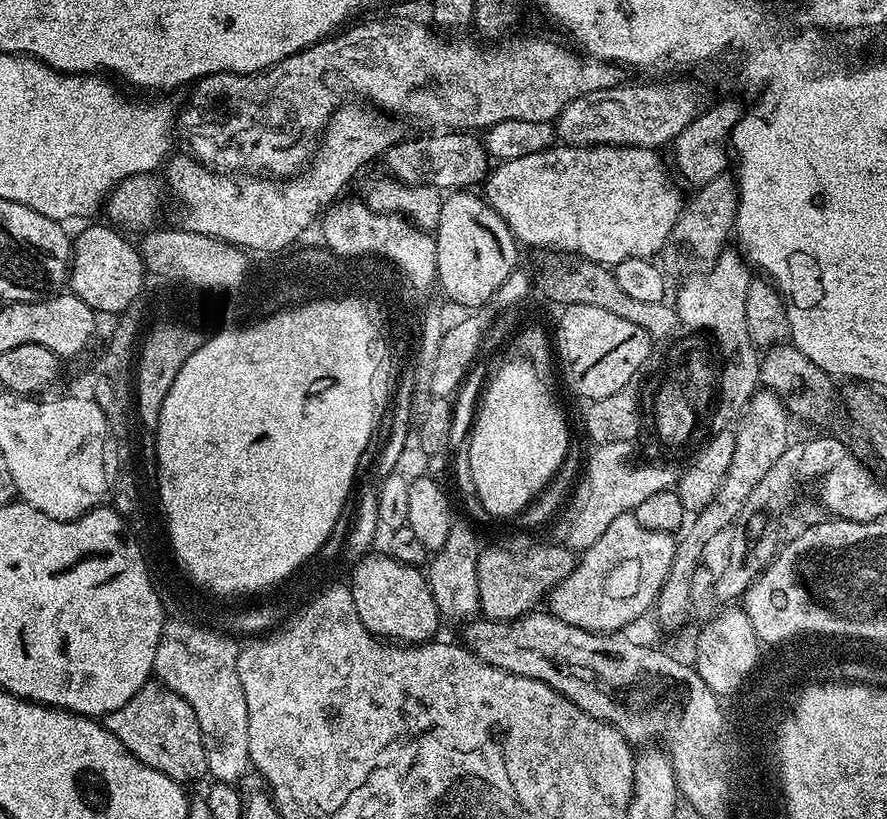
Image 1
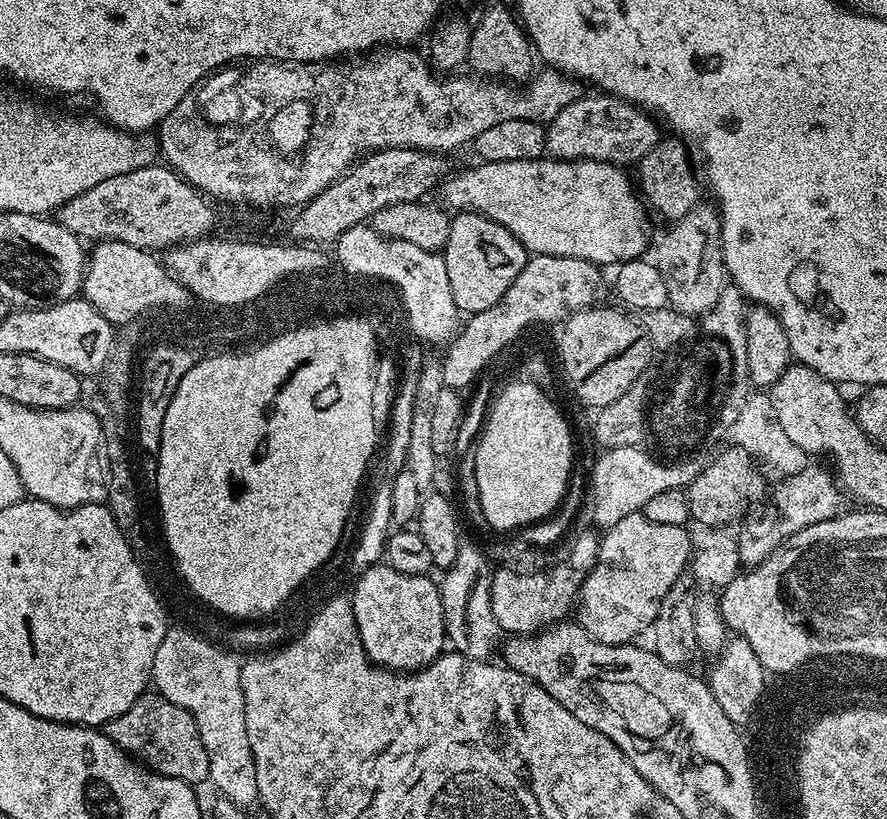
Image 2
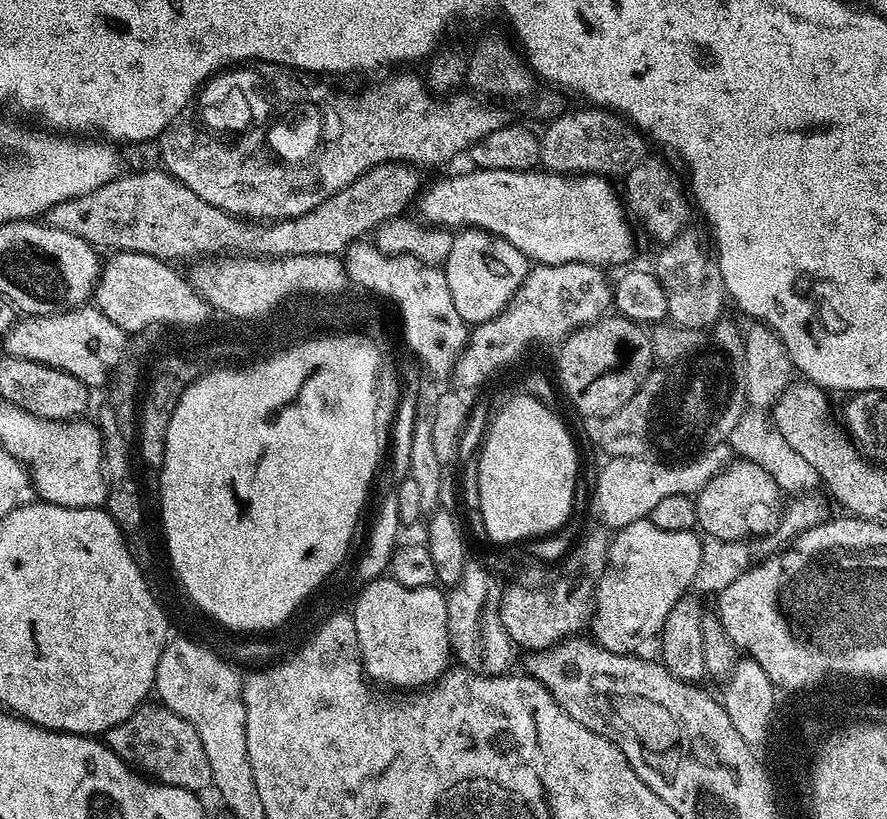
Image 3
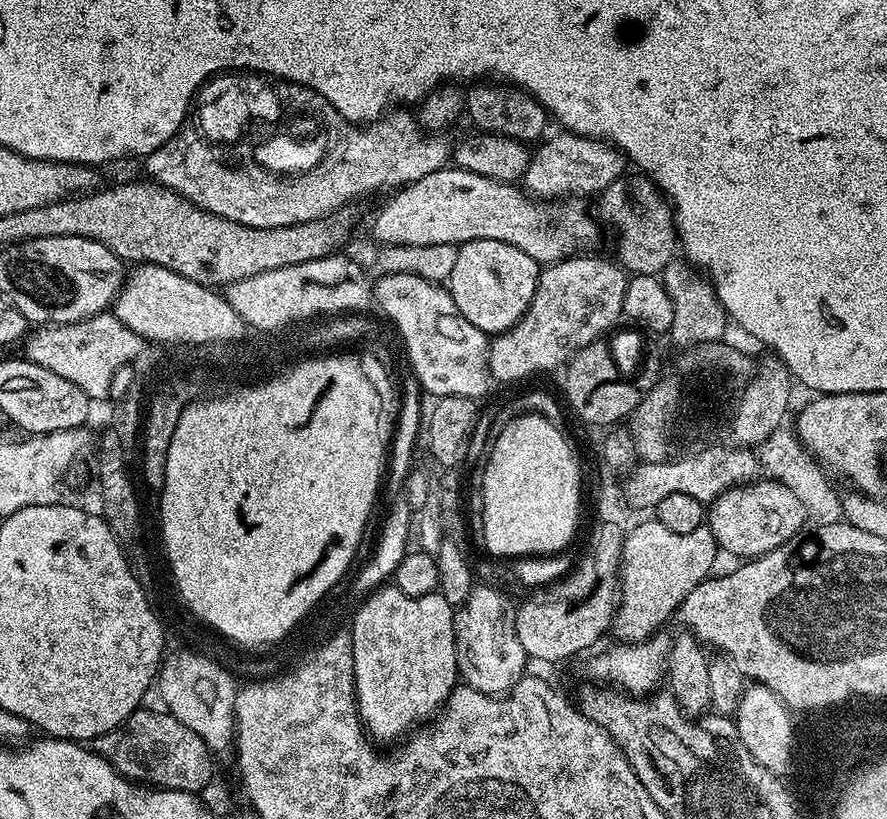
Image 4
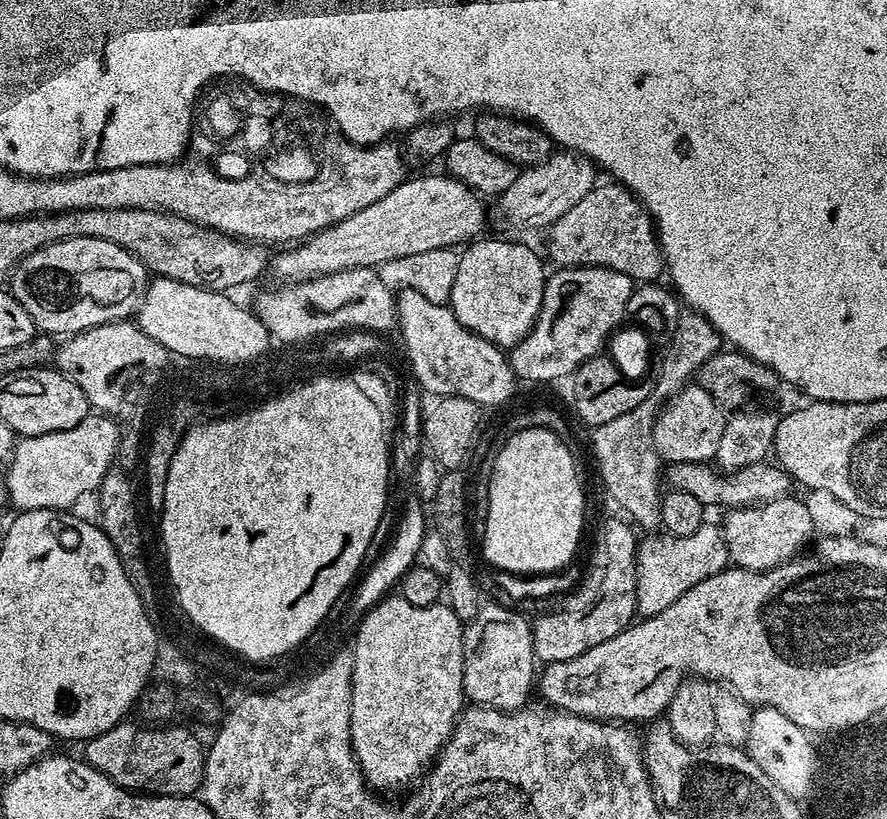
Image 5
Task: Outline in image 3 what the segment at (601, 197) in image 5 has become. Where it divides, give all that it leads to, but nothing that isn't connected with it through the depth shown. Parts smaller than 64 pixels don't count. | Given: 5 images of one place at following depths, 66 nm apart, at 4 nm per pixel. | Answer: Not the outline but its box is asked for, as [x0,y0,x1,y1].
[622,158,690,245]

